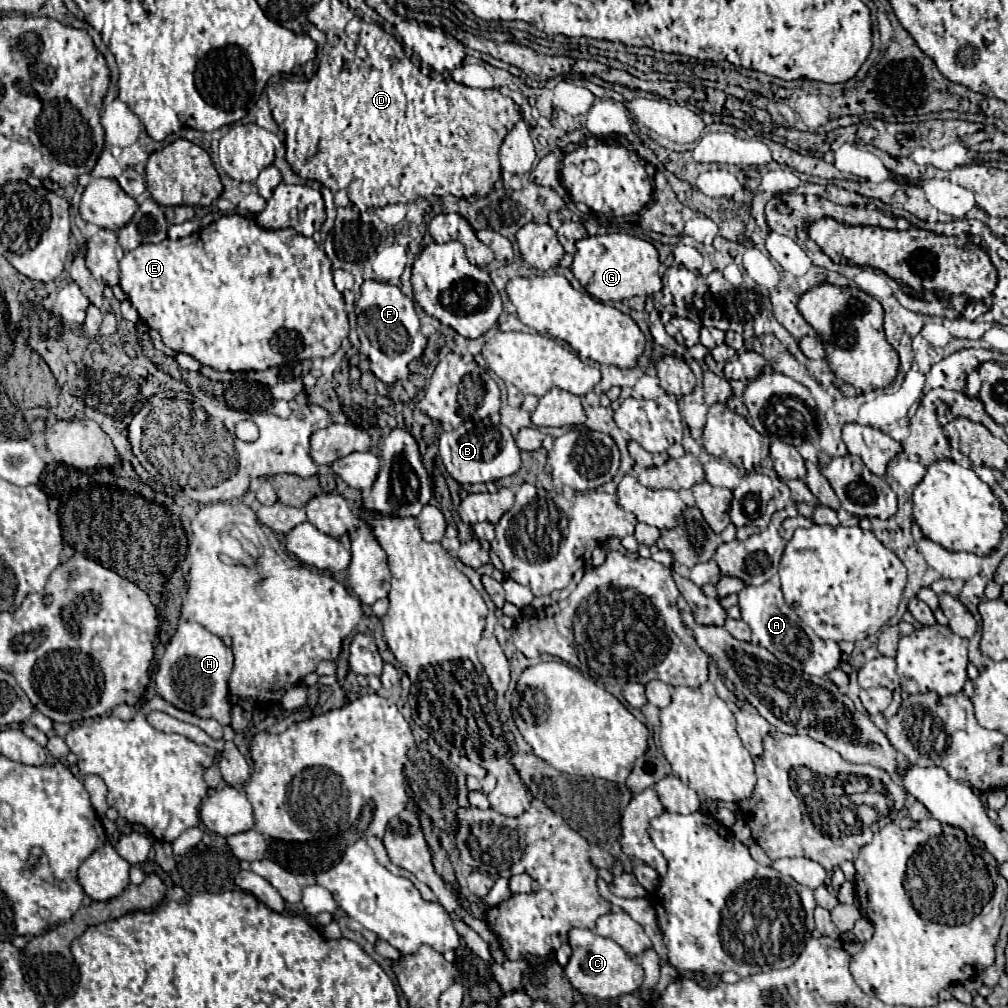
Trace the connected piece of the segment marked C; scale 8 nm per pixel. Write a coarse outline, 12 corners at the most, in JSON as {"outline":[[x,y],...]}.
{"outline":[[572,928],[564,976],[580,994],[640,988],[642,966],[614,940]]}

